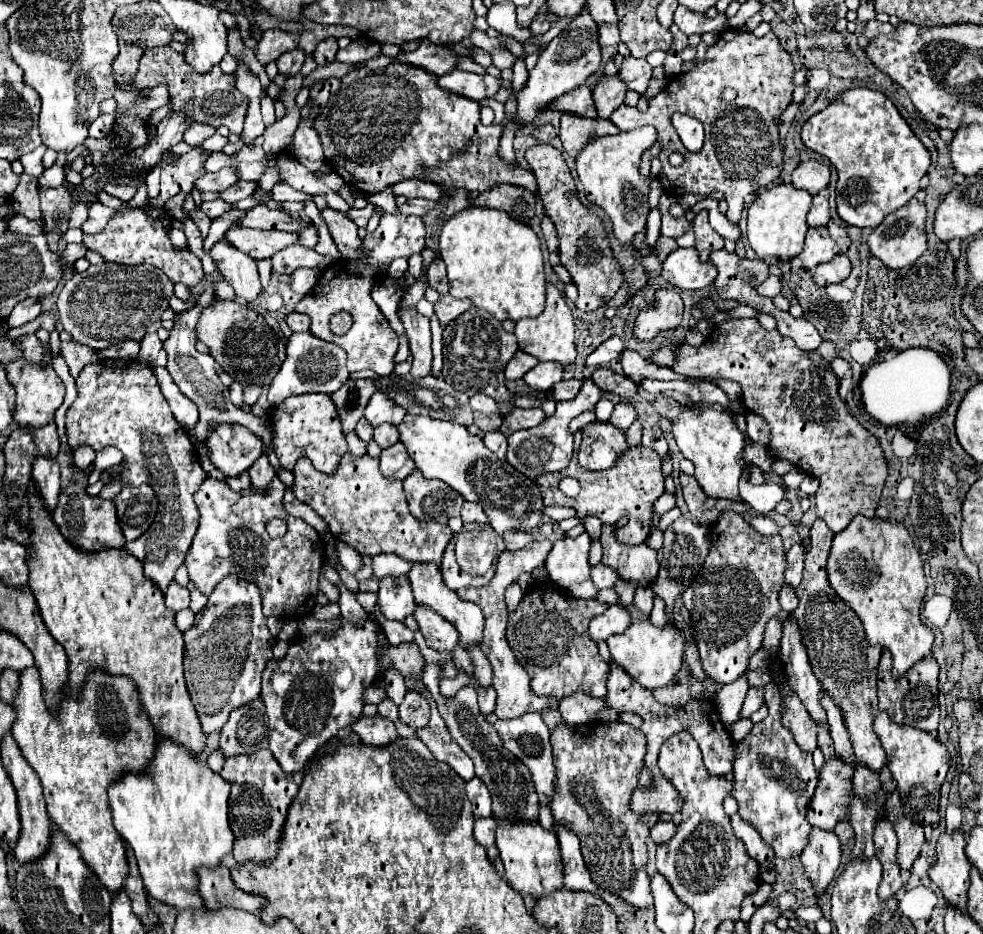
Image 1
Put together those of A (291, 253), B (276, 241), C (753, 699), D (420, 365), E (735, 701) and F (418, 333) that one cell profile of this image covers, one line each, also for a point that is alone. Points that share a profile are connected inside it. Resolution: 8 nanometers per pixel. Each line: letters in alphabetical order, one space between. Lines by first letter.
A
B
C
D F
E

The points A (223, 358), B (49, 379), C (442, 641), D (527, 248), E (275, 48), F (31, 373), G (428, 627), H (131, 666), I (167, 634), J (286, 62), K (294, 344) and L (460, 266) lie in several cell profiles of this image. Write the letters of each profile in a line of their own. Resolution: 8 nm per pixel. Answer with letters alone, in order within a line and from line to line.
A
B F
C G
D L
E
H I
J
K

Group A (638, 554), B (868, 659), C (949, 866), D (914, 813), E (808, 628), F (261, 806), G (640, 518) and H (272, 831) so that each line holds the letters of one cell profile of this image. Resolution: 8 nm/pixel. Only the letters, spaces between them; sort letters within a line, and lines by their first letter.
A
B E
C
D
F H
G

